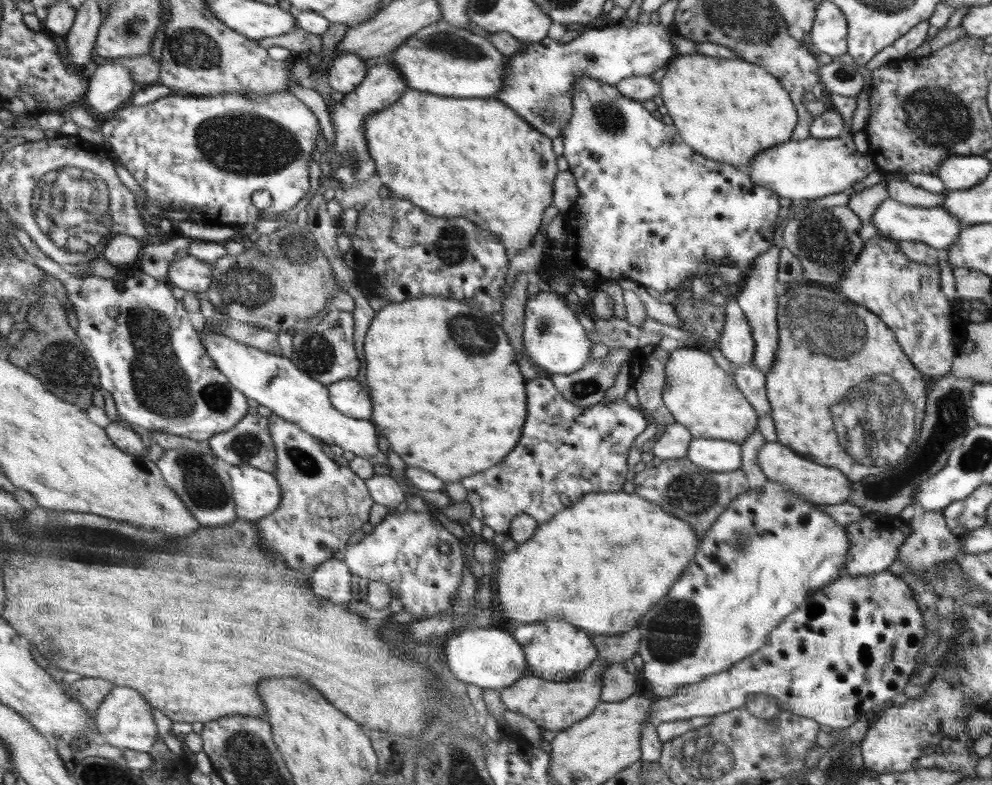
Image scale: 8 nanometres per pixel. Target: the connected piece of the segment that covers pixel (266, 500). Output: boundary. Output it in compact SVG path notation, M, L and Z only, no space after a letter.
M232 465L230 476L237 517L258 522L279 509L282 493L272 473L254 466Z

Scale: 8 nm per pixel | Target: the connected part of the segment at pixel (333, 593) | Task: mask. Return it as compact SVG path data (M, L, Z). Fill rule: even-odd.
M331 557L311 574L311 590L326 603L348 604L352 601L352 575L346 562Z

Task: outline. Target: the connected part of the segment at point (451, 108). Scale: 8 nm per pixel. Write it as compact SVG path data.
M409 88L400 100L384 110L372 113L371 117L367 118L364 131L367 135L368 150L372 158L375 159L376 173L379 175L382 184L387 186L394 196L408 199L410 202L415 203L416 206L422 207L436 217L464 216L471 219L476 226L482 227L492 234L497 234L502 239L507 253L513 257L520 250L530 248L532 238L536 236L538 228L542 226L544 210L553 202L555 180L559 176L558 166L556 166L556 156L552 152L553 140L550 140L543 132L532 127L527 120L524 120L520 114L512 110L507 103L500 102L494 97L456 98Z

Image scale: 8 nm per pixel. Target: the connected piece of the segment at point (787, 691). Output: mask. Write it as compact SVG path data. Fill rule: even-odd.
M887 569L868 576L844 574L822 589L815 590L804 605L784 618L762 649L722 673L684 685L672 696L656 700L650 708L651 723L657 727L663 722L727 713L746 706L748 696L762 693L776 698L784 711L790 710L832 729L848 728L858 718L870 715L874 706L884 708L884 704L890 703L908 684L924 640L926 623L922 612L910 583L896 578Z

